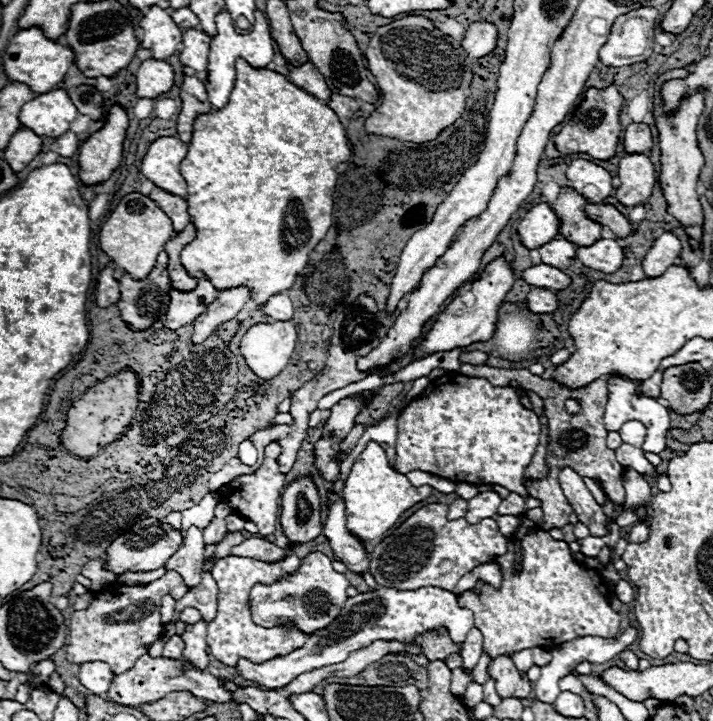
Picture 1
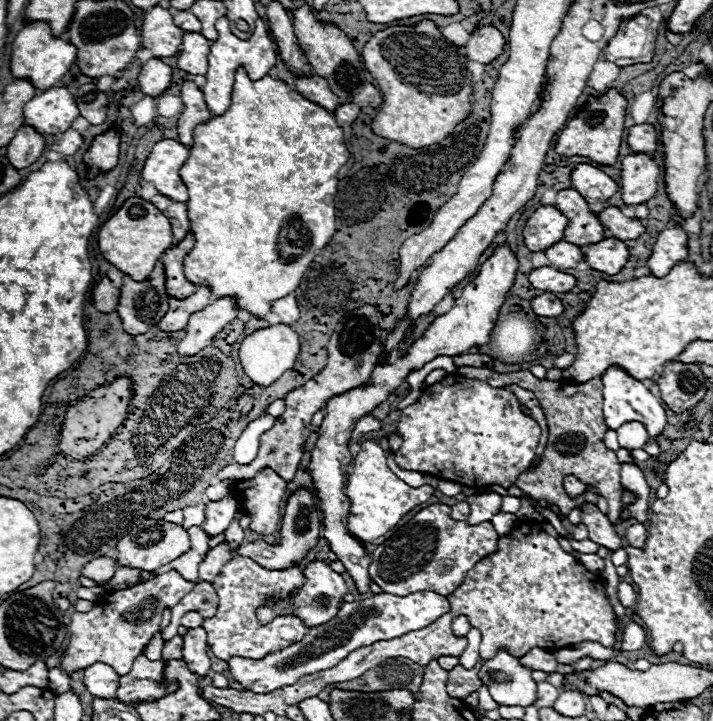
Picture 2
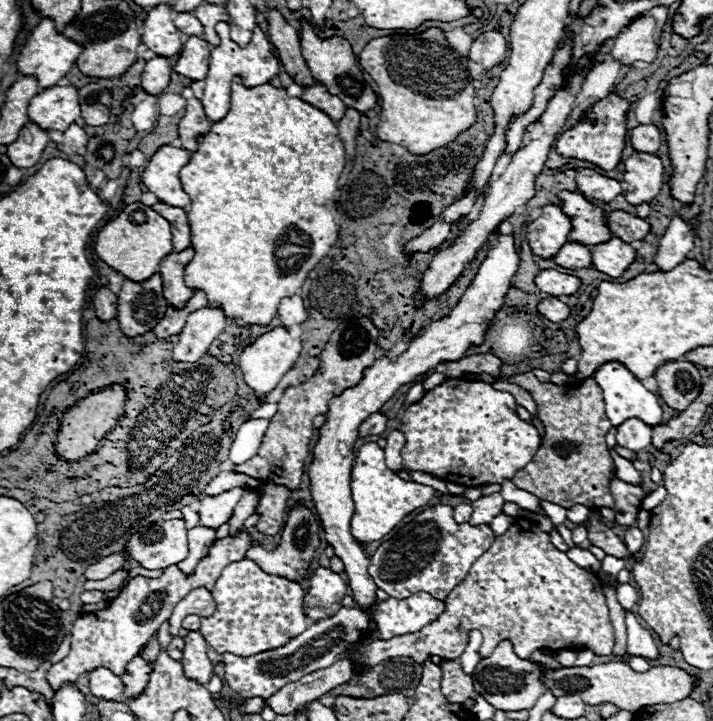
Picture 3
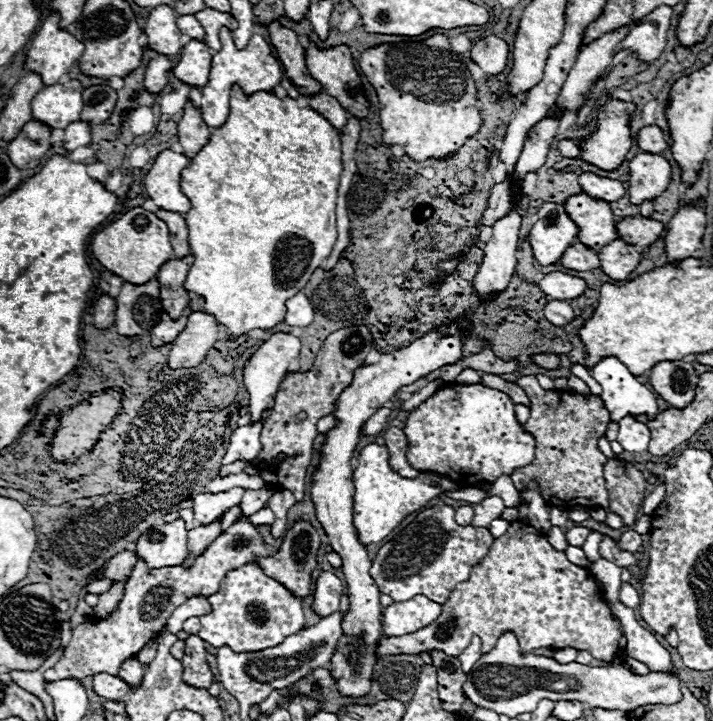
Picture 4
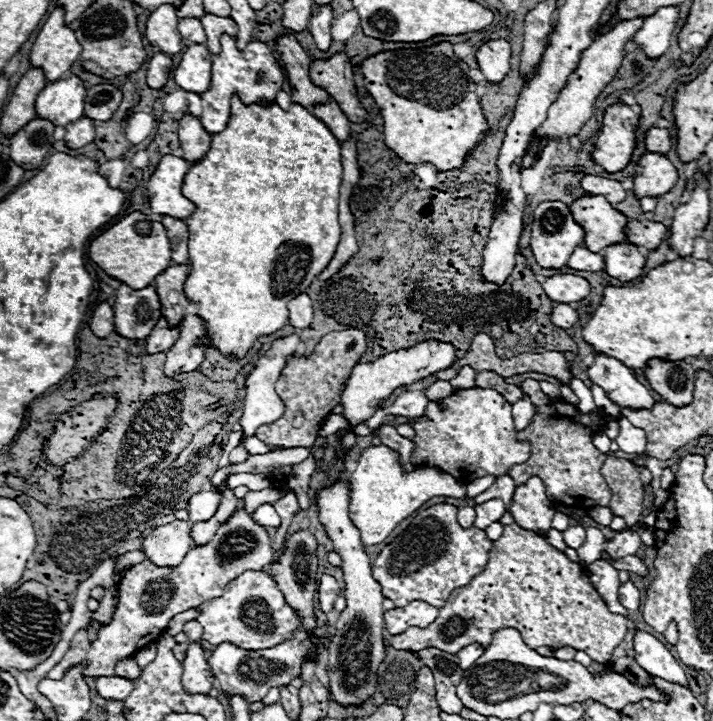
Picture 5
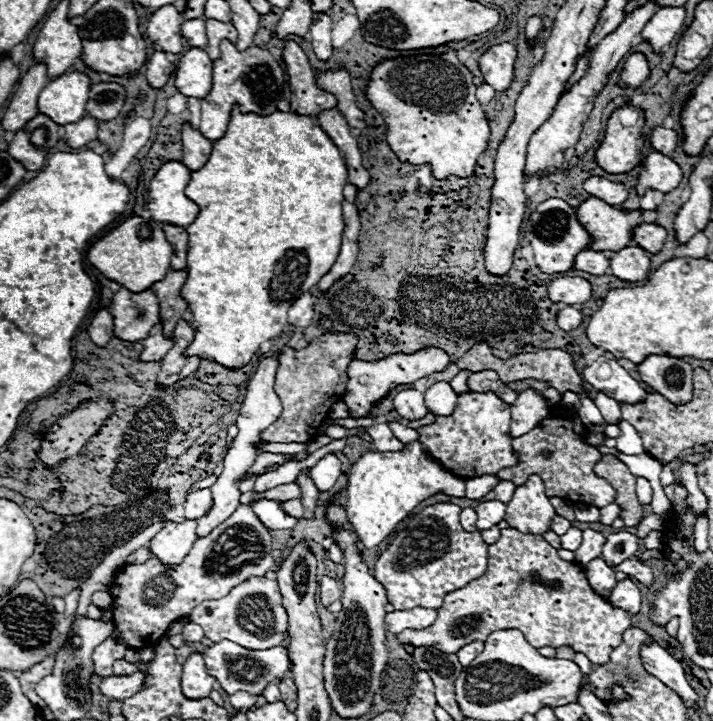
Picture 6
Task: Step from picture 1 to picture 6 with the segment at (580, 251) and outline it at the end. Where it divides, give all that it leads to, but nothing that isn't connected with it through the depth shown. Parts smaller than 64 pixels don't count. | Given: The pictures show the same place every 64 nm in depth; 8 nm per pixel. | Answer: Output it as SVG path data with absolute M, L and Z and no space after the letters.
M626 246L618 252L606 252L606 258L610 260L612 276L616 276L618 280L640 282L648 278L650 258L638 246Z

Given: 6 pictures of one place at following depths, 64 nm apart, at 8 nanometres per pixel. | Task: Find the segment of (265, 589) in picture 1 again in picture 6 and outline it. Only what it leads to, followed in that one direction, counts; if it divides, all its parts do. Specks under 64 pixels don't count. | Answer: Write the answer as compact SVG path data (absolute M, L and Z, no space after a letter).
M324 576L324 578L320 580L320 602L322 602L326 608L328 608L334 600L340 598L340 592L342 592L342 588L340 588L340 584L338 584L334 578Z

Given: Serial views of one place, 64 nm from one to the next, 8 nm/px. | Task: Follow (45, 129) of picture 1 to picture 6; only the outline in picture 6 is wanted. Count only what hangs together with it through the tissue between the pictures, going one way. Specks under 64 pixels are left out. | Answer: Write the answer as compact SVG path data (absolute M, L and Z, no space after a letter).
M68 72L50 80L38 96L38 112L64 126L86 114L90 80L82 72Z

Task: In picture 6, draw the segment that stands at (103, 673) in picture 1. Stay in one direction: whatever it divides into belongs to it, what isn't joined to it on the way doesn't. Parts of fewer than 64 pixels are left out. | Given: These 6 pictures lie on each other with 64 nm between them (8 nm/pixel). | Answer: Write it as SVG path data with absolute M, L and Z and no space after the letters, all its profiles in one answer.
M136 672L130 676L106 676L100 682L100 692L110 700L124 700L134 696L142 688L144 672Z

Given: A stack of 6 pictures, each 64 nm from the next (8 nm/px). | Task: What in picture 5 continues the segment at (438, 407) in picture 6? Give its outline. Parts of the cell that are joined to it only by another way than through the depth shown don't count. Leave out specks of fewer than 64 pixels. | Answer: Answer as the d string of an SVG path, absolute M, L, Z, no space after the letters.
M438 380L438 382L434 382L426 392L428 392L430 400L440 400L440 398L444 398L444 396L452 394L452 392L454 392L454 388L452 388L452 386L450 386L450 382L446 382L446 380Z

